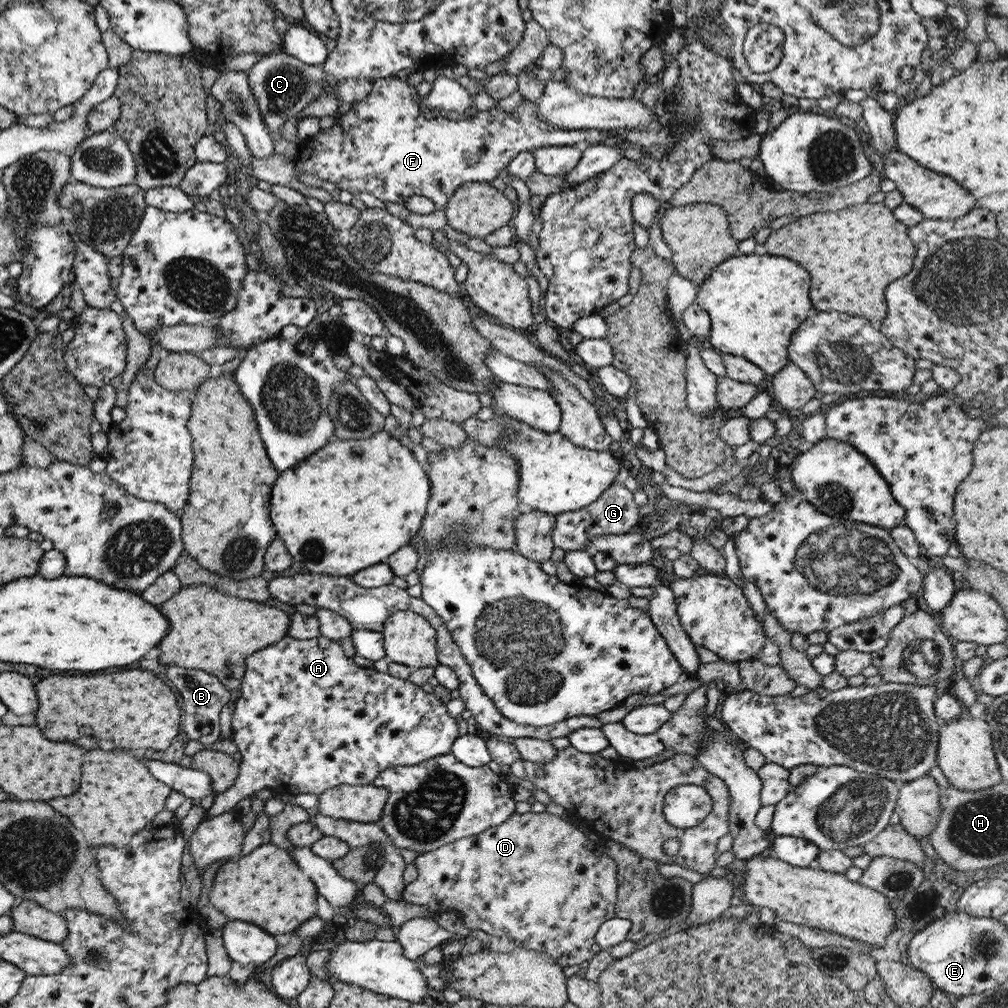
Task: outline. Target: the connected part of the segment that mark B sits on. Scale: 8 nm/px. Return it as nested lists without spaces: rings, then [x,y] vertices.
[[[169,666],[165,668],[165,678],[173,684],[173,688],[177,690],[179,698],[181,698],[181,724],[183,724],[183,732],[188,736],[189,740],[193,740],[201,745],[210,746],[219,738],[219,712],[223,708],[223,704],[229,702],[229,692],[226,688],[210,673],[202,670],[191,670],[191,668],[177,668],[177,666]]]

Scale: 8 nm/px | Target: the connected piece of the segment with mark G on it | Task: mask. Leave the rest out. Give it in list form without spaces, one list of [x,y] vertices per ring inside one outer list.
[[[621,478],[613,481],[602,495],[579,510],[561,512],[554,516],[555,525],[552,531],[552,543],[564,552],[585,549],[590,538],[604,534],[626,534],[639,520],[637,505],[633,503],[632,493],[621,483]]]

